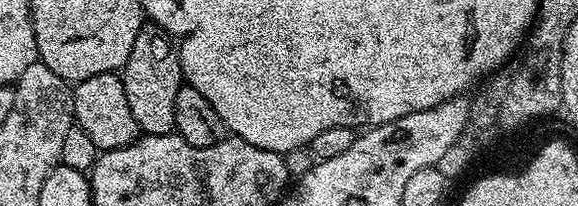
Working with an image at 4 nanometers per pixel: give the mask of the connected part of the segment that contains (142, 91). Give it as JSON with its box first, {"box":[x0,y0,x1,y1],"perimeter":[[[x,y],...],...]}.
{"box":[122,23,182,135],"perimeter":[[[145,23],[134,39],[134,51],[126,59],[122,70],[122,80],[126,87],[126,103],[134,111],[140,133],[144,135],[166,135],[176,128],[174,123],[174,99],[182,84],[180,55],[173,38],[160,25]]]}

